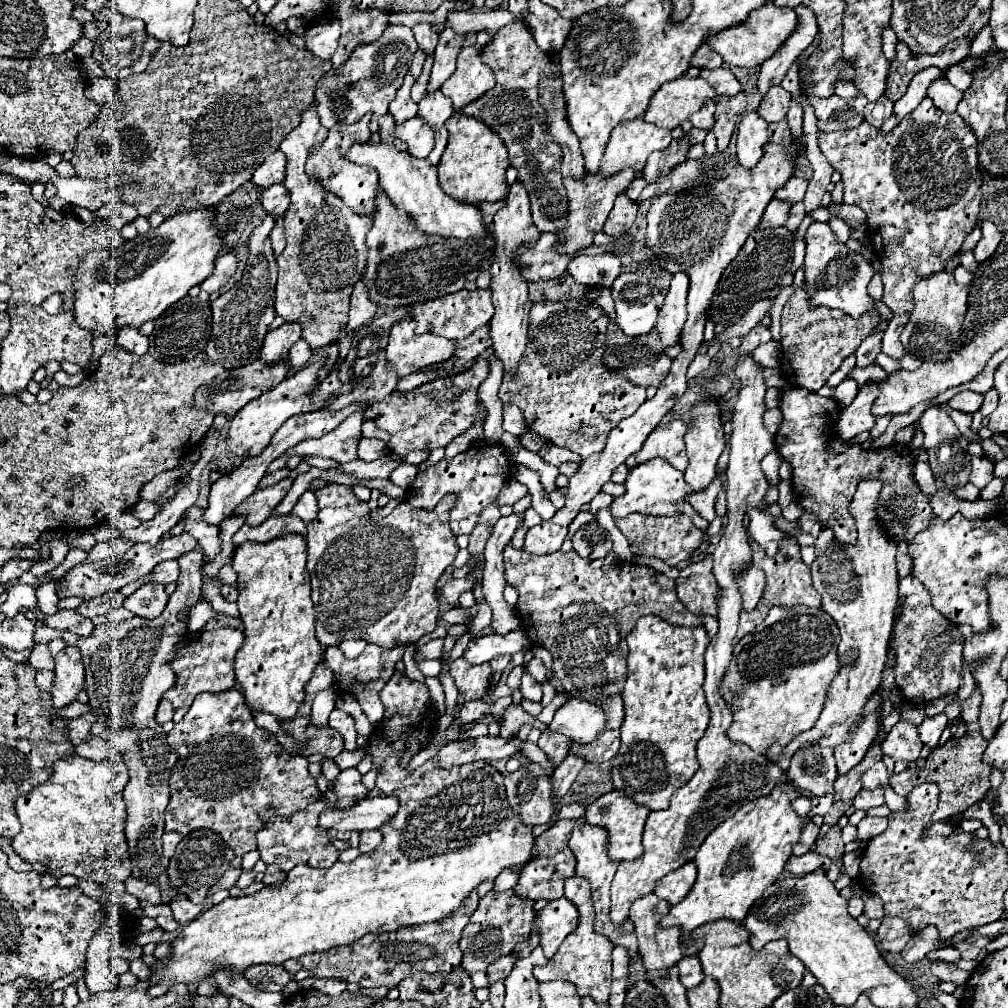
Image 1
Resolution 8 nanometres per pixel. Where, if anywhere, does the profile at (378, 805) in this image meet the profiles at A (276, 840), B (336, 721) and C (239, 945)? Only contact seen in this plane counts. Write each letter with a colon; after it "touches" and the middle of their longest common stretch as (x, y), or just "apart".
A: touches (337, 809)
B: apart
C: touches (397, 810)

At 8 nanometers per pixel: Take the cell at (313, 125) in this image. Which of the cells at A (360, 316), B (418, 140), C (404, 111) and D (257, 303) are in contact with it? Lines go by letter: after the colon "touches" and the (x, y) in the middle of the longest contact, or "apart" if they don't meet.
A: touches (349, 307)
B: apart
C: apart
D: touches (275, 286)

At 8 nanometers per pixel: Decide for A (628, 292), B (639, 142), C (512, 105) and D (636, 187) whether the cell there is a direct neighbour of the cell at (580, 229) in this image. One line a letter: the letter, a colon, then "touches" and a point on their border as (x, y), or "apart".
A: apart
B: touches (619, 171)
C: touches (568, 205)
D: touches (630, 182)

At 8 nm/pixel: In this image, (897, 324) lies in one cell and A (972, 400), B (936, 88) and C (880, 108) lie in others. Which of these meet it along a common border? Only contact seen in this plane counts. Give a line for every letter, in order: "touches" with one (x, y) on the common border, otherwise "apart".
A: apart
B: touches (938, 107)
C: touches (871, 124)

